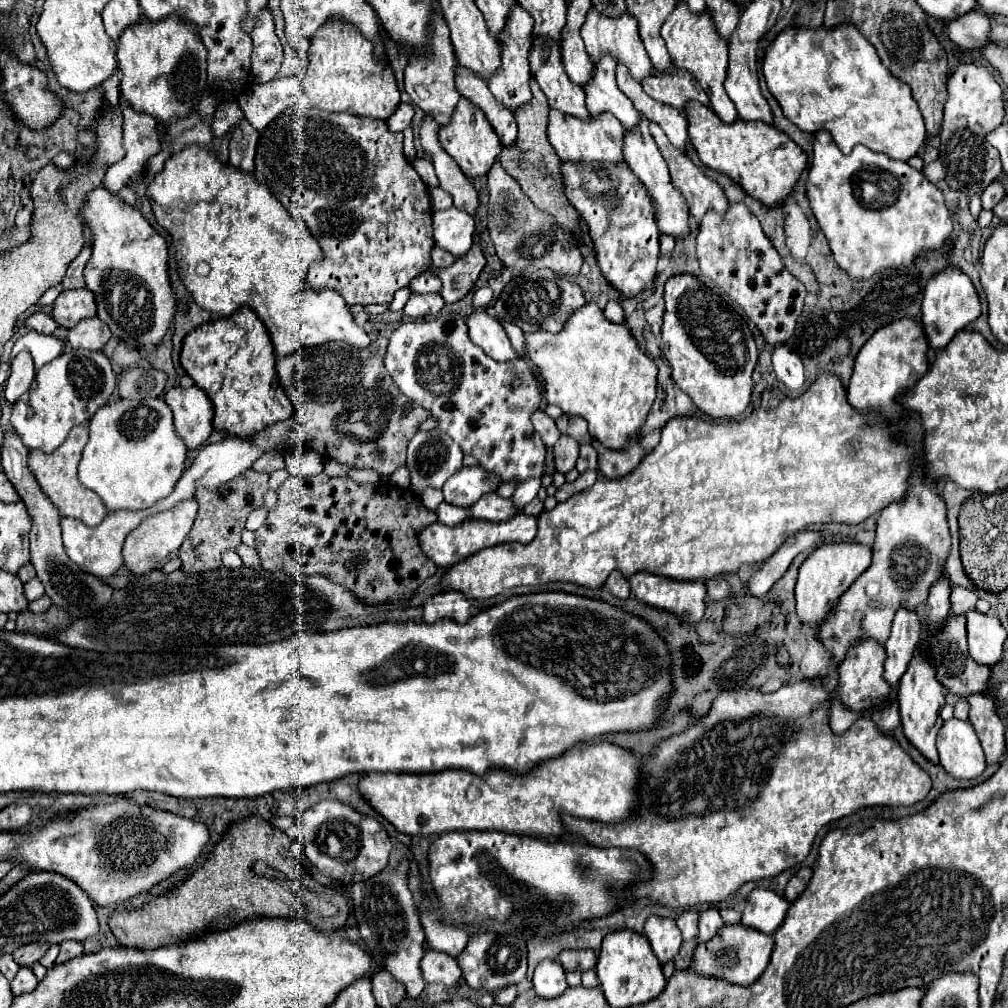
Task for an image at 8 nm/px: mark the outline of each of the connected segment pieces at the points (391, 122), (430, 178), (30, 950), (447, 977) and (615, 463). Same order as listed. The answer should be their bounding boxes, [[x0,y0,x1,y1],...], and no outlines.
[[388,103,414,133],[412,157,438,187],[12,943,48,967],[422,951,460,987],[592,437,646,479]]

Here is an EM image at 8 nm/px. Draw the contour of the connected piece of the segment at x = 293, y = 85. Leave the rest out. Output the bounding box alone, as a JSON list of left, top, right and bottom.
[238,77,302,131]

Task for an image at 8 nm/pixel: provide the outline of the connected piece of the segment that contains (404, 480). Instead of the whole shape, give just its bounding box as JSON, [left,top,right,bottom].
[390,465,410,487]

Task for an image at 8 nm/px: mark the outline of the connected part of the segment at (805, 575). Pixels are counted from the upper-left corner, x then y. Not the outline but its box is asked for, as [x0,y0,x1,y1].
[796,543,872,627]

